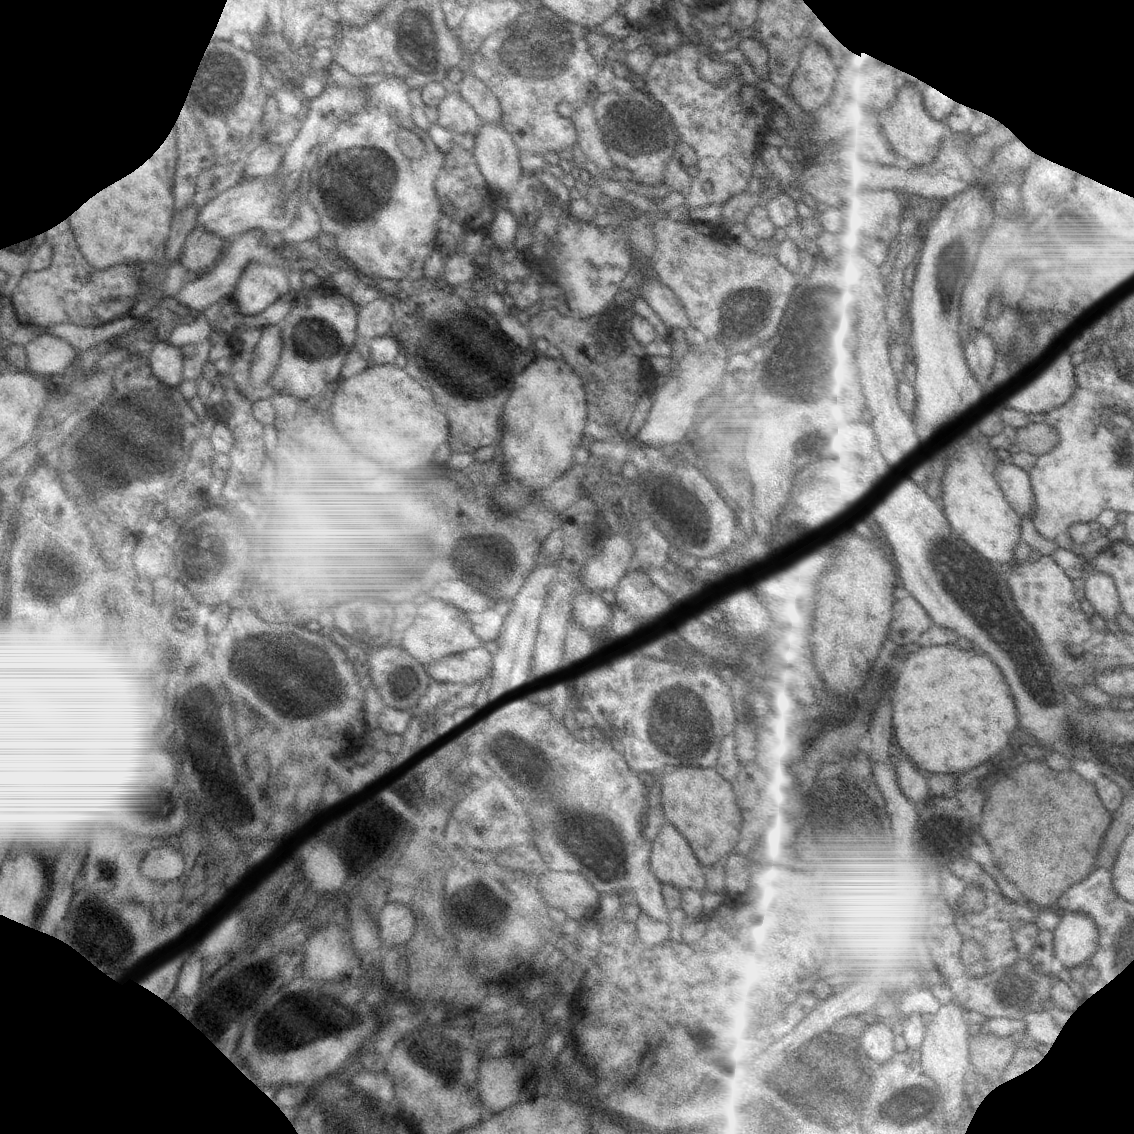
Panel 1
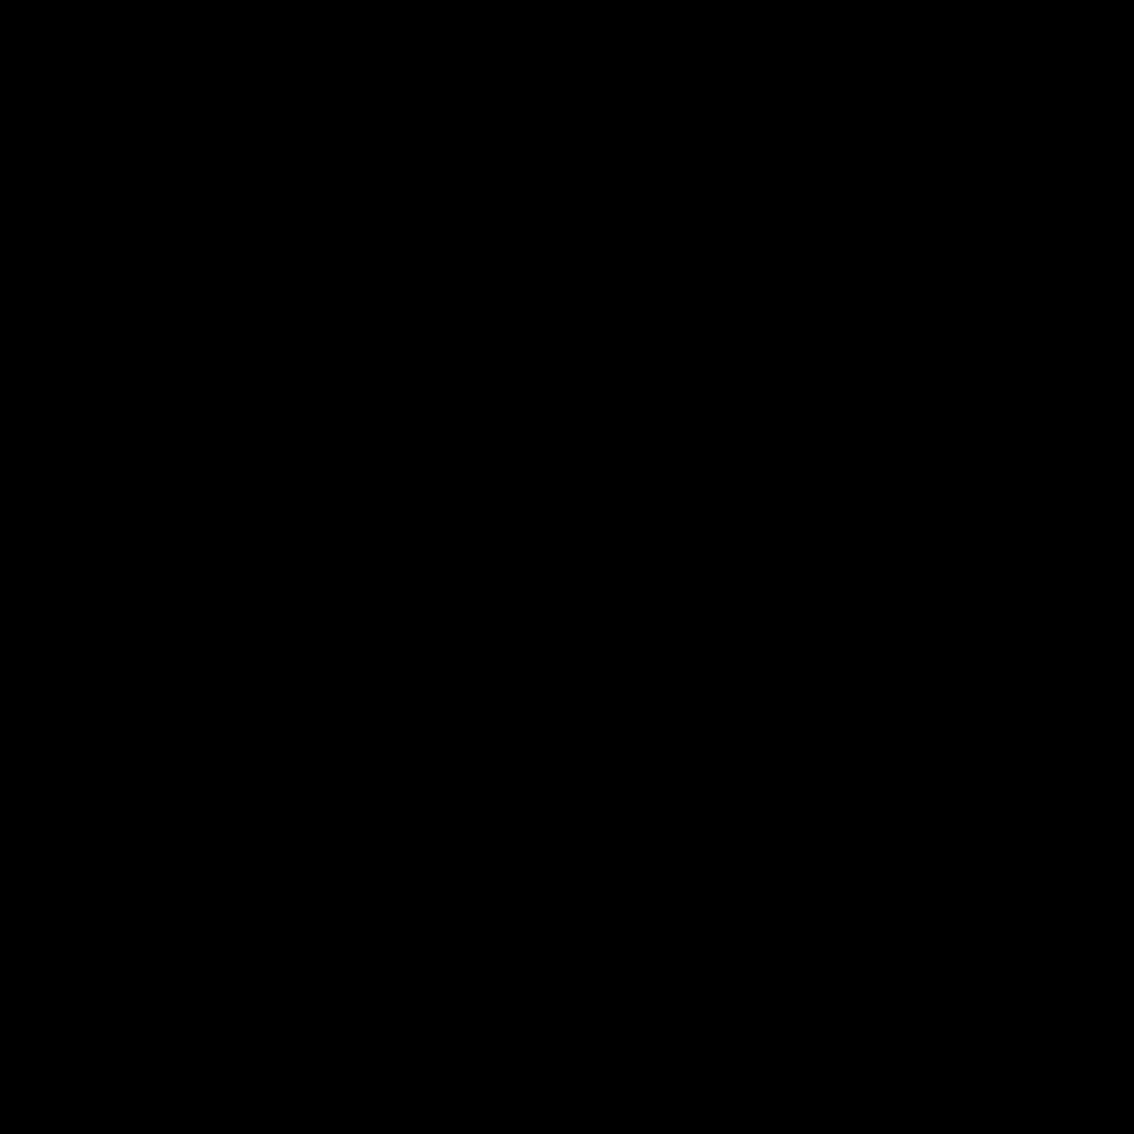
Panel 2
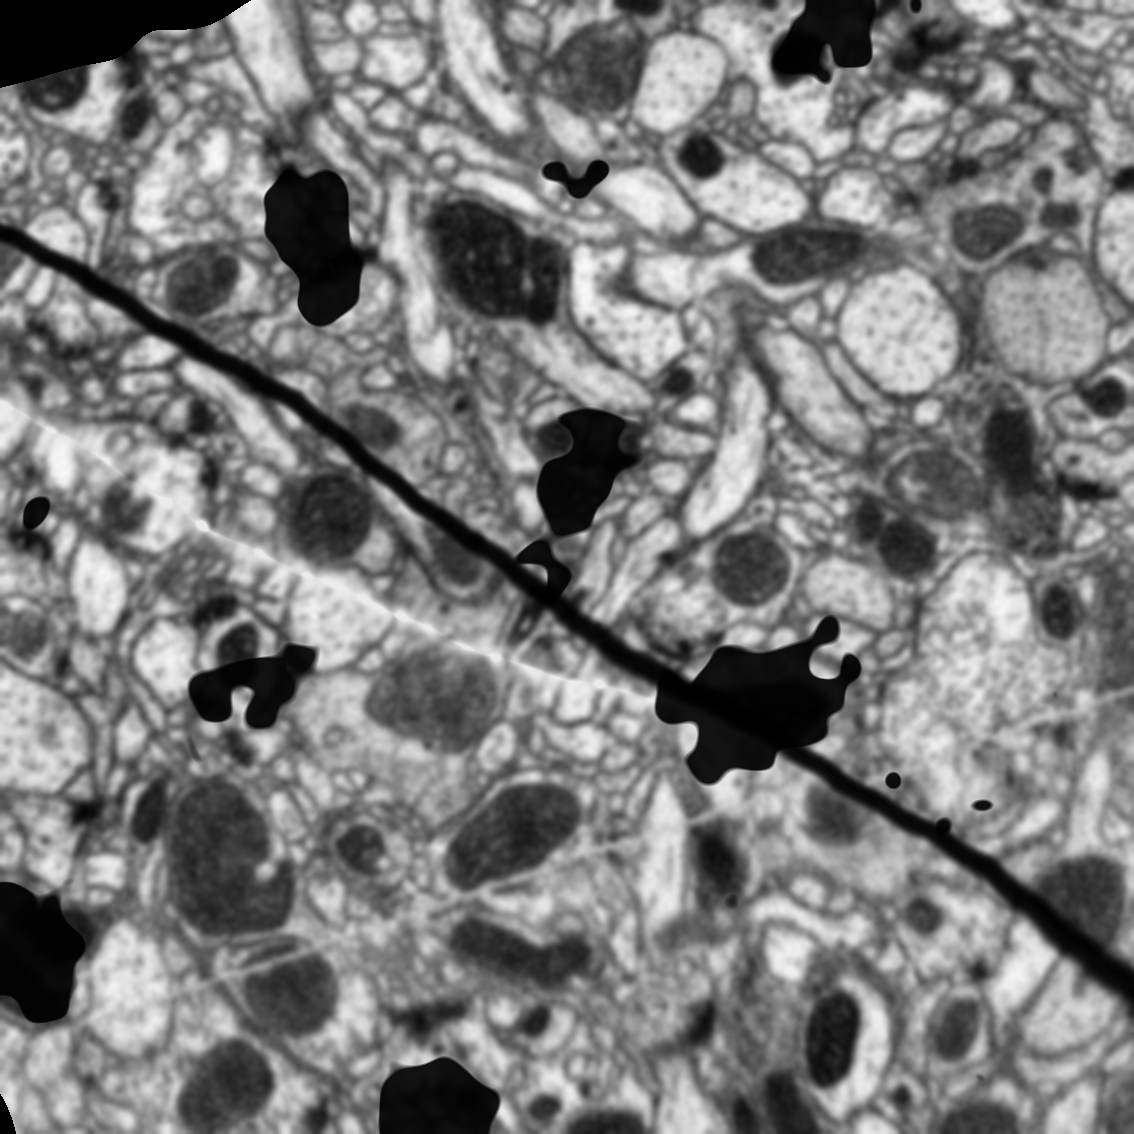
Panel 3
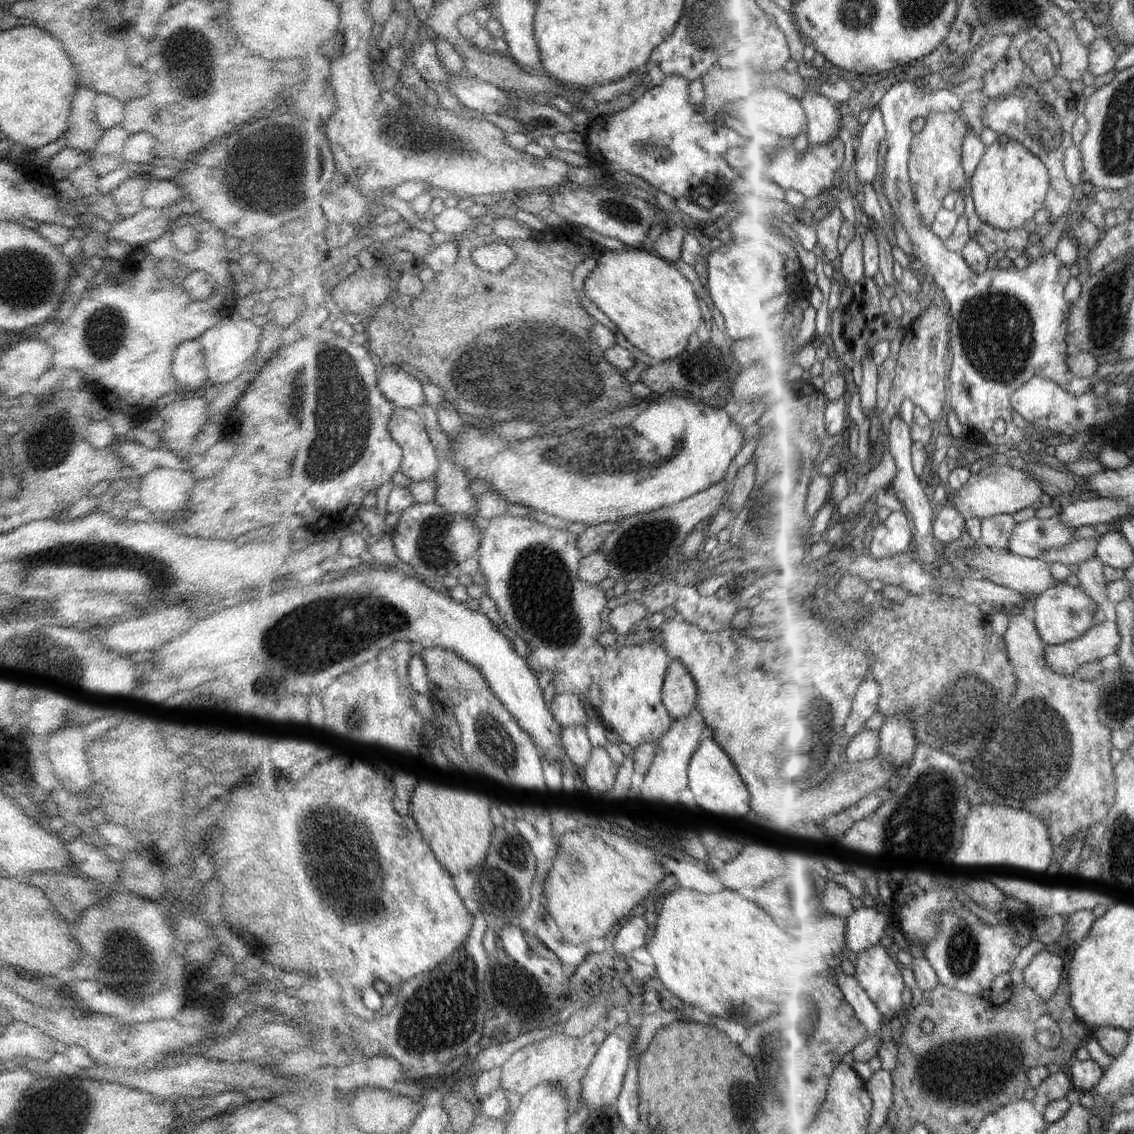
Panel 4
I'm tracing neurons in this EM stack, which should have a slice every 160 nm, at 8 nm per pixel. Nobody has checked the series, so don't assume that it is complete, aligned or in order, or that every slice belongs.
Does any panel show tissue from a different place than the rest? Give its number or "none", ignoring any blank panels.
none

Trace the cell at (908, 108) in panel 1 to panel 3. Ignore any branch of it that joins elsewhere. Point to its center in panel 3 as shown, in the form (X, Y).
(396, 60)

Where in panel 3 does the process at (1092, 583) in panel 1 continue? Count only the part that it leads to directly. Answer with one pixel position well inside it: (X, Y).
(910, 143)

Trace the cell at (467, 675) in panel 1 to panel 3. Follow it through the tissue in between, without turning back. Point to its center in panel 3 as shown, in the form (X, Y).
(577, 698)

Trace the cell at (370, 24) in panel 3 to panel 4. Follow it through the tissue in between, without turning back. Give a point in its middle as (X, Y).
(1116, 552)

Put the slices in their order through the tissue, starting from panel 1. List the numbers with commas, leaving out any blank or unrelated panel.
1, 3, 4

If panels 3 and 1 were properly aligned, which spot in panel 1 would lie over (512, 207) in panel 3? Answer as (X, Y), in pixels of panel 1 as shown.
(862, 339)

